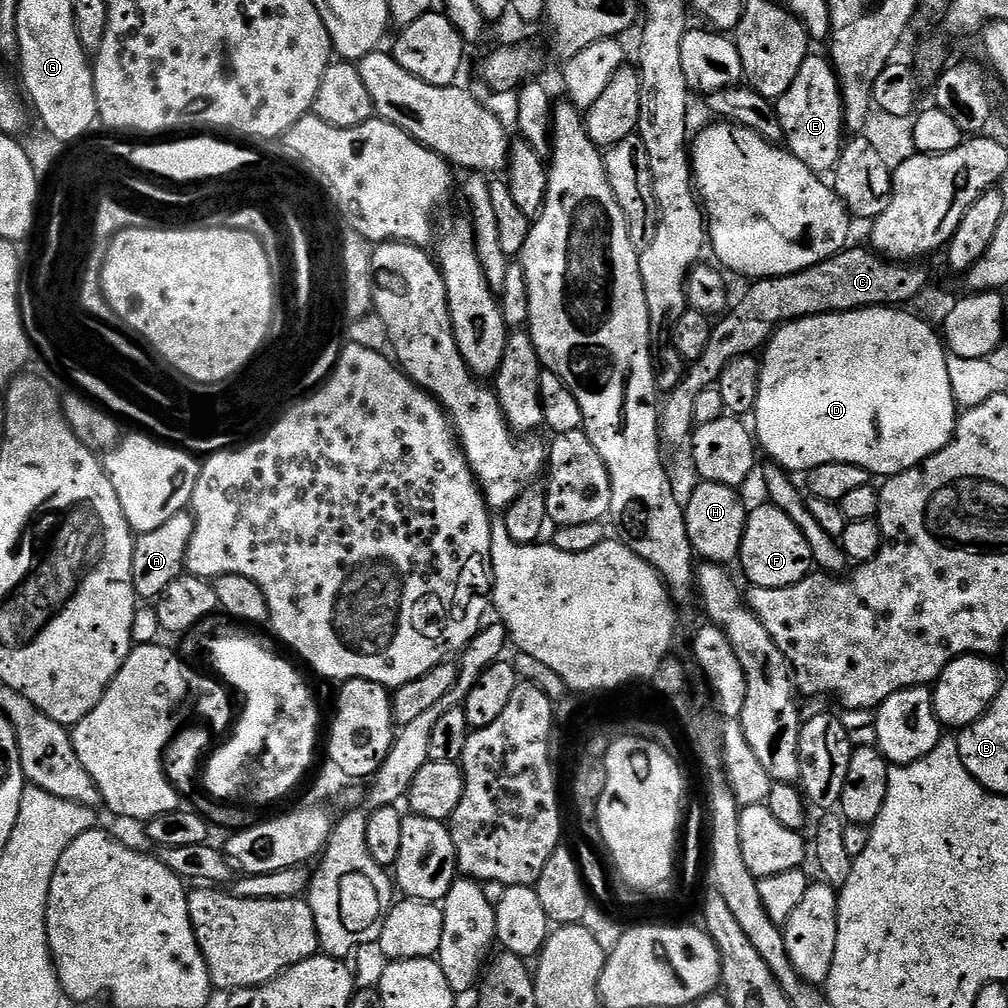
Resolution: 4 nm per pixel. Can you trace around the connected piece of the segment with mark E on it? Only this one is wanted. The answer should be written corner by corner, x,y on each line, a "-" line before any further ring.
809,54
802,62
802,70
794,77
790,90
775,101
775,109
784,131
783,143
810,170
817,174
831,173
840,161
840,149
846,143
844,126
844,100
840,97
840,82
831,59
824,60
816,54

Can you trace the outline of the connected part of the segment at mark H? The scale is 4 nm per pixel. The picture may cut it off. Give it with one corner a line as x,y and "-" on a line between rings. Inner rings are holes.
707,482
697,485
692,497
686,500
684,510
684,521
692,551
701,561
709,564
731,565
731,560
733,563
740,555
749,509
744,508
744,500
739,496
741,493
735,488

